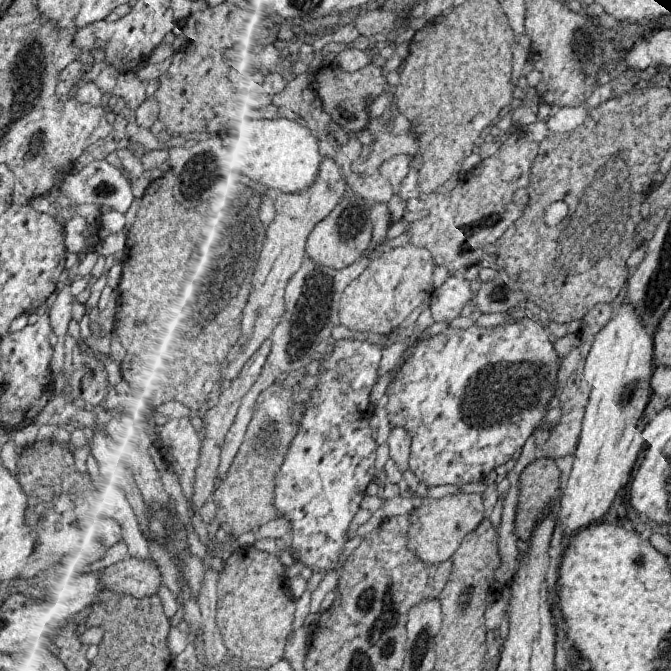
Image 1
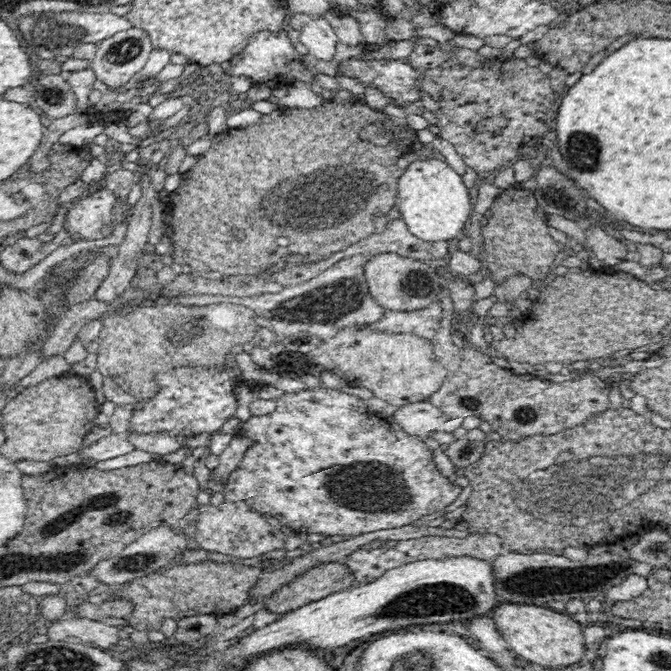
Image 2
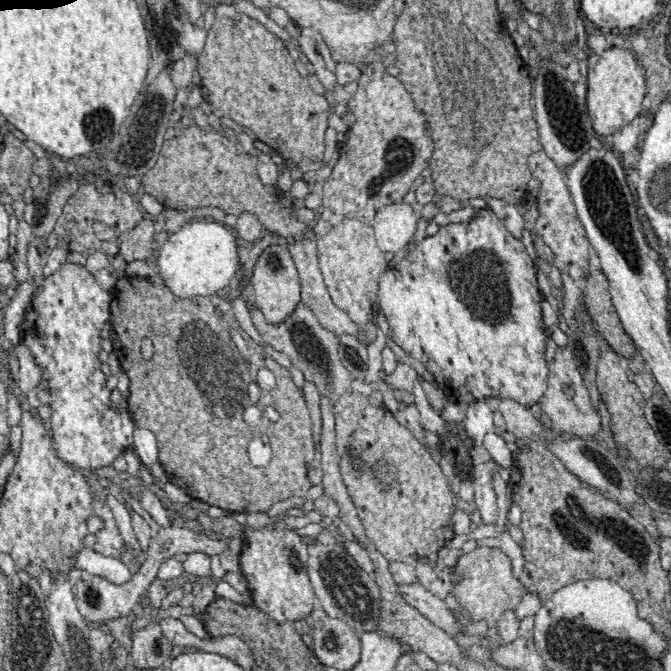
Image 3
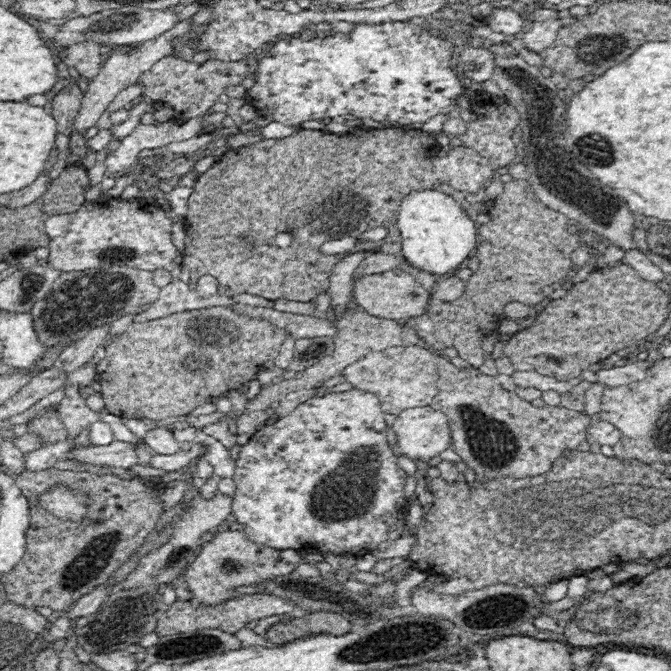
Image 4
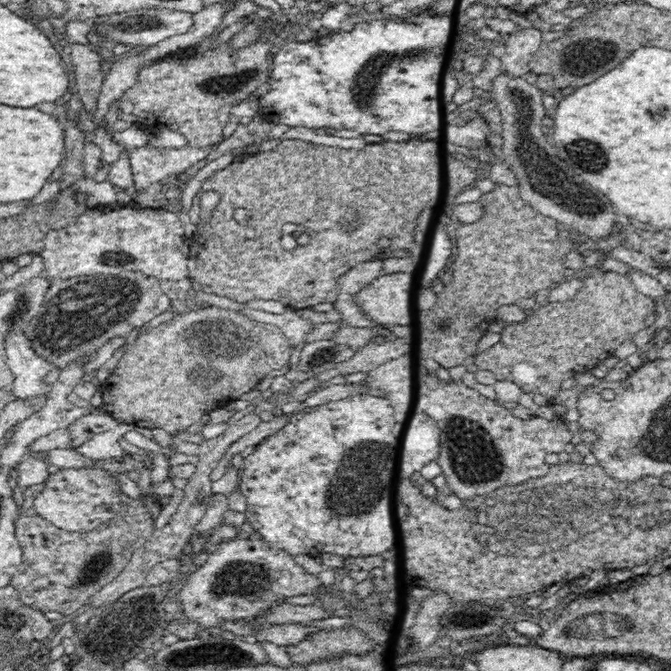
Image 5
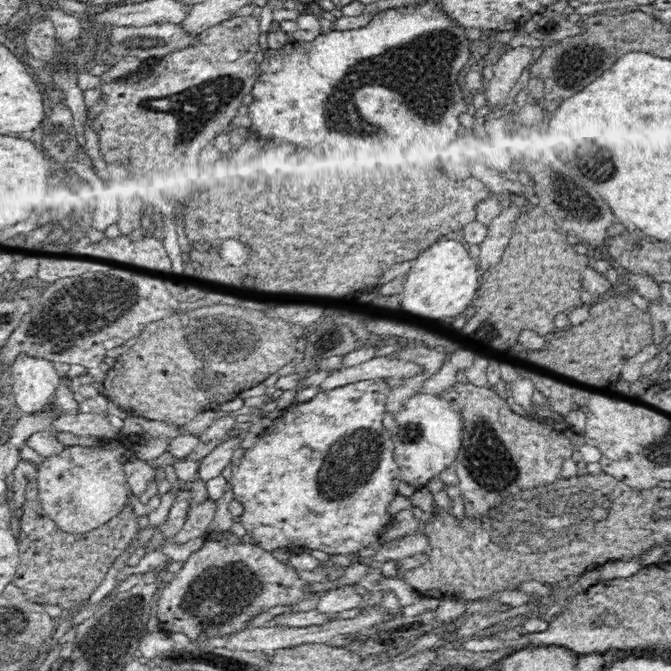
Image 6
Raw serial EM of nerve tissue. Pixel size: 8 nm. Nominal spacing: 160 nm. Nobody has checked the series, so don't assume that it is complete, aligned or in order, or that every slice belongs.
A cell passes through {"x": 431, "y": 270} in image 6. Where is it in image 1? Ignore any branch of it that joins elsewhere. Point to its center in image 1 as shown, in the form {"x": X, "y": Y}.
{"x": 284, "y": 155}

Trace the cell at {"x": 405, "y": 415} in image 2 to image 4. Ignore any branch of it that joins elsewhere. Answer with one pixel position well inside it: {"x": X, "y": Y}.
{"x": 422, "y": 434}

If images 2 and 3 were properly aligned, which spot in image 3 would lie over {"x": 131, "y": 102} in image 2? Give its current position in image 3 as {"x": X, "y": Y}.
{"x": 139, "y": 575}

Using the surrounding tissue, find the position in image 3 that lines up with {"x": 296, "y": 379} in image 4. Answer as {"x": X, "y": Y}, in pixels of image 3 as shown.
{"x": 388, "y": 366}

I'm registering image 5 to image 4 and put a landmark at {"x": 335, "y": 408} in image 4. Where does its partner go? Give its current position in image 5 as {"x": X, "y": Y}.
{"x": 346, "y": 409}

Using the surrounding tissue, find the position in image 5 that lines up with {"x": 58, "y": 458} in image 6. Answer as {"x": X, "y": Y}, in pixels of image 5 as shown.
{"x": 55, "y": 473}

